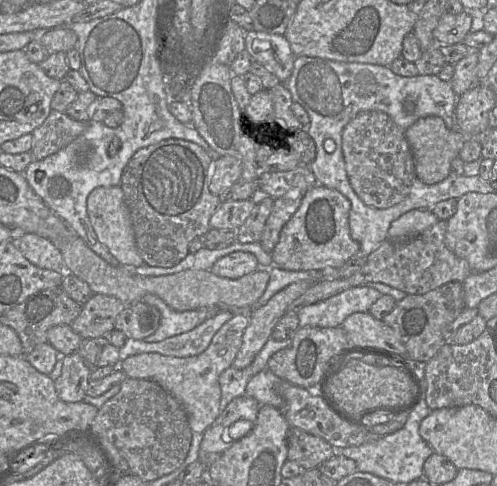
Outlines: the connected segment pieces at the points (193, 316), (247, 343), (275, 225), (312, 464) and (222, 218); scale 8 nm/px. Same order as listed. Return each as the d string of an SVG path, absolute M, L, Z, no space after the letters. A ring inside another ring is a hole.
M147 294L142 299L148 305L156 307L161 320L158 329L143 341L154 343L193 330L208 319L207 310L190 310L179 312L170 308L161 298Z
M306 281L293 283L276 293L265 305L254 307L251 310L249 324L243 334L242 345L232 366L243 369L253 362L271 338L275 325L285 315L288 306L312 284Z
M288 192L283 197L274 199L260 242L268 253L272 253L279 242L281 231L298 210L302 196L300 192Z
M290 427L287 438L287 448L288 460L296 462L303 470L318 468L321 463L335 456L337 451L323 438L309 434L296 427Z
M250 199L223 201L210 219L211 229L236 231L250 216L255 205Z

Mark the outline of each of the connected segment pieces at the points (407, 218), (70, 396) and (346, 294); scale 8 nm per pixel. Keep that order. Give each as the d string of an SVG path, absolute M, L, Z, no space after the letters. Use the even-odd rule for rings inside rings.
M411 210L394 220L387 240L408 240L435 225L439 219L431 210Z
M77 352L65 355L61 375L54 381L58 397L64 402L83 401L90 374L90 368Z
M368 286L346 289L316 304L302 308L297 314L300 326L334 328L342 325L351 314L369 312L382 294Z

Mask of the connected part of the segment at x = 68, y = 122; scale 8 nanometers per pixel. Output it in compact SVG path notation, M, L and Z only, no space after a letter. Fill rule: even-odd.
M52 109L45 121L32 132L30 152L34 160L42 160L66 147L85 131L88 123Z

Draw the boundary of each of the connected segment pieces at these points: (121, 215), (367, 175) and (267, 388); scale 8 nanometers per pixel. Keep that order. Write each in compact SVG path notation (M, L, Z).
M120 186L97 187L87 198L87 213L98 240L126 268L137 268L147 265L140 256L124 192Z
M382 111L358 113L344 127L342 152L351 187L368 206L387 209L402 202L410 193L415 161L405 130Z
M266 368L248 381L245 395L254 398L259 405L270 405L282 411L284 401L277 392L277 386L282 381Z

